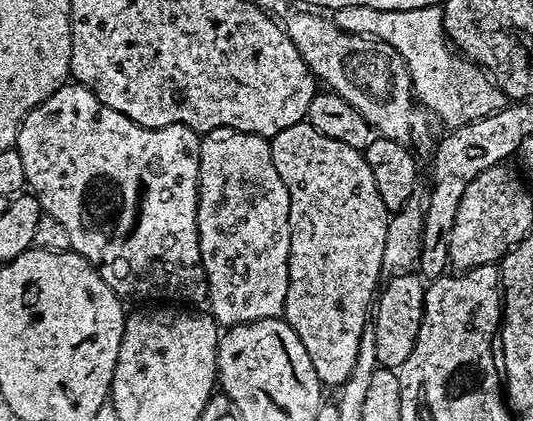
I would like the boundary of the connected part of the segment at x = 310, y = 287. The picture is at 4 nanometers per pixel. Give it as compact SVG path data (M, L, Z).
M307 123L278 131L270 144L274 167L278 167L278 175L282 175L282 183L286 183L290 195L290 255L283 320L302 339L302 347L306 347L306 355L314 363L321 386L339 387L350 379L350 371L354 371L358 343L364 326L369 324L370 310L382 281L382 250L386 248L390 214L382 203L382 195L378 195L378 187L374 187L374 175L370 175L361 150L346 147L338 139L326 139L322 131Z

